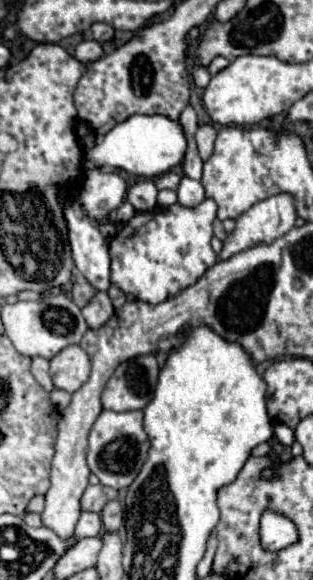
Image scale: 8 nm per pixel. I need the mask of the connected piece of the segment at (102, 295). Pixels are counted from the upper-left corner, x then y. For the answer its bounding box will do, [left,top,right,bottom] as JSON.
[83,292,113,330]

